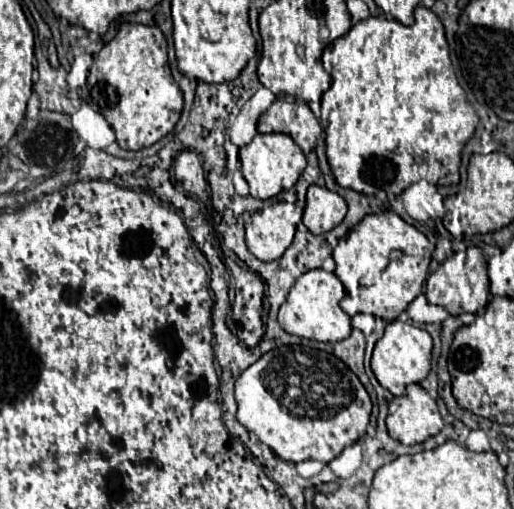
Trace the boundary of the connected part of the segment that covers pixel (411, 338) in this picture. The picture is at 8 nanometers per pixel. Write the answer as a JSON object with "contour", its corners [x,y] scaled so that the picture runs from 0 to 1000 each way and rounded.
{"contour":[[[759,631],[743,666],[735,666],[728,694],[724,694],[724,729],[735,752],[755,764],[763,776],[782,776],[790,756],[817,752],[837,729],[837,701],[840,701],[840,662],[798,635]]]}

